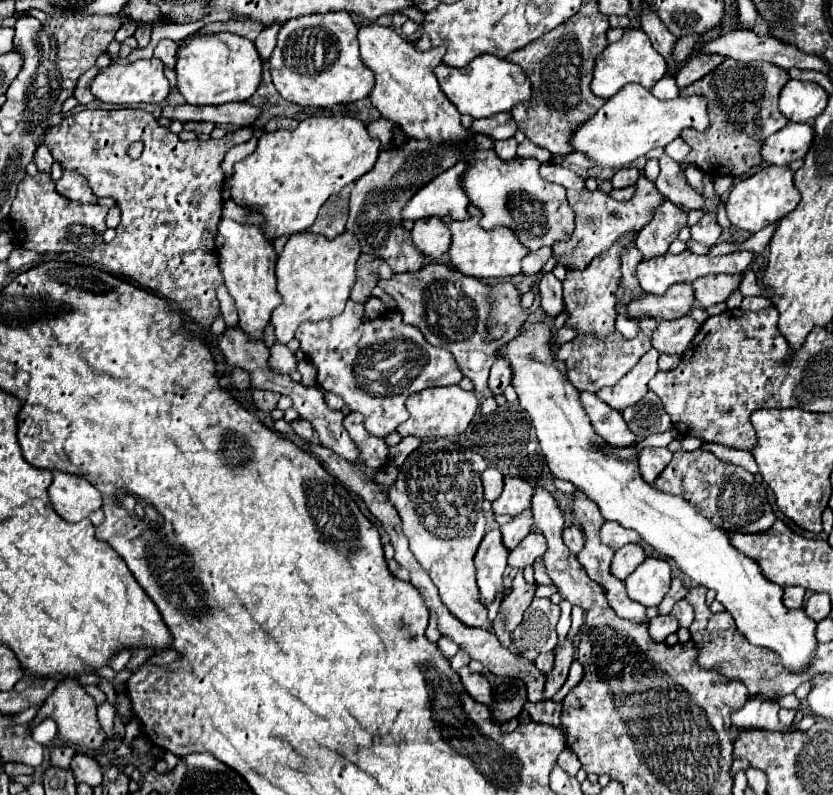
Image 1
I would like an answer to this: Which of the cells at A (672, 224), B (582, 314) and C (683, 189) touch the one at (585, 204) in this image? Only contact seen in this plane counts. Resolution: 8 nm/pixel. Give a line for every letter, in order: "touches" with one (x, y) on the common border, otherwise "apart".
A: touches (652, 216)
B: touches (602, 253)
C: touches (660, 192)

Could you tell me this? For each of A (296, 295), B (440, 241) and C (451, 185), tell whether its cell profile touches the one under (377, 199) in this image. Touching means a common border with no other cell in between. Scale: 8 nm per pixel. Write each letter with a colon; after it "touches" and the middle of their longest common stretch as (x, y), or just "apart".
A: touches (357, 238)
B: touches (415, 245)
C: touches (426, 184)

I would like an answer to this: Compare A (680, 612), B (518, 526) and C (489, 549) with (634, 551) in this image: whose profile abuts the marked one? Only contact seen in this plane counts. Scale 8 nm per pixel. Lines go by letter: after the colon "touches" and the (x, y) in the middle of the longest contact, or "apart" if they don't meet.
A: apart
B: apart
C: apart

